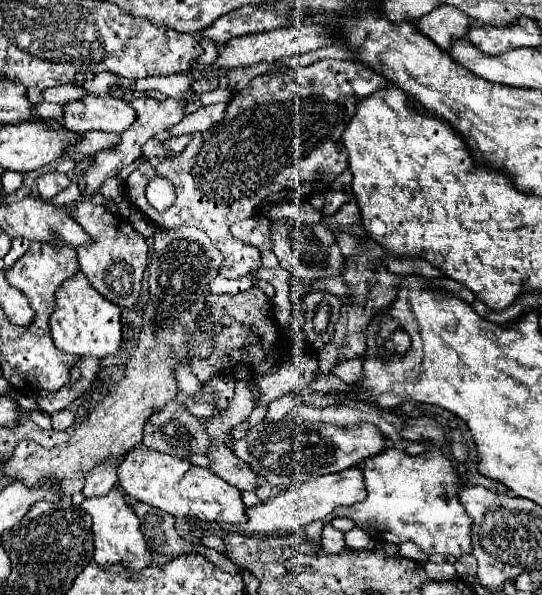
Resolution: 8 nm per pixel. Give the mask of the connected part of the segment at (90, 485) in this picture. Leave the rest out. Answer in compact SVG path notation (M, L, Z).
M123 456L117 460L103 460L99 466L95 466L85 480L83 494L95 496L95 494L105 494L109 488L117 484L117 466L123 462Z

